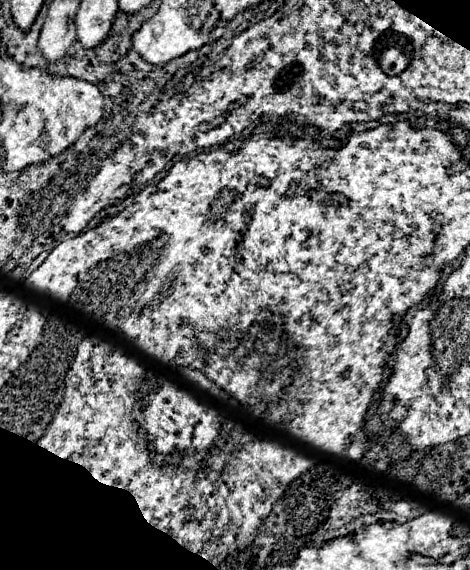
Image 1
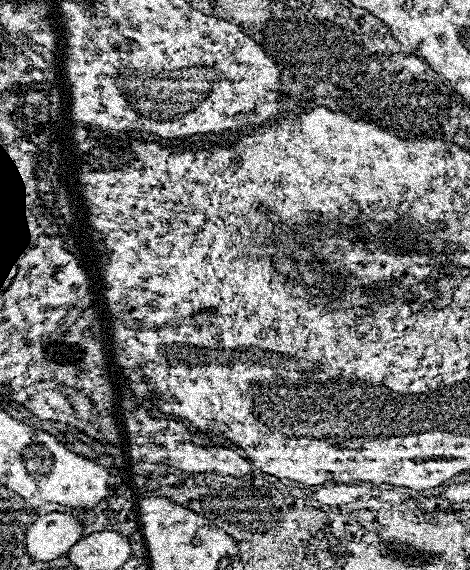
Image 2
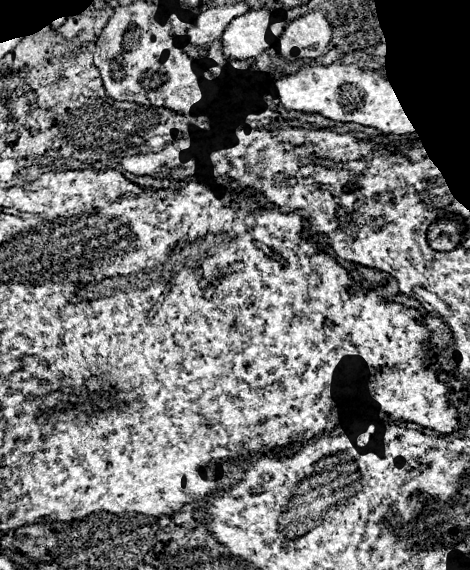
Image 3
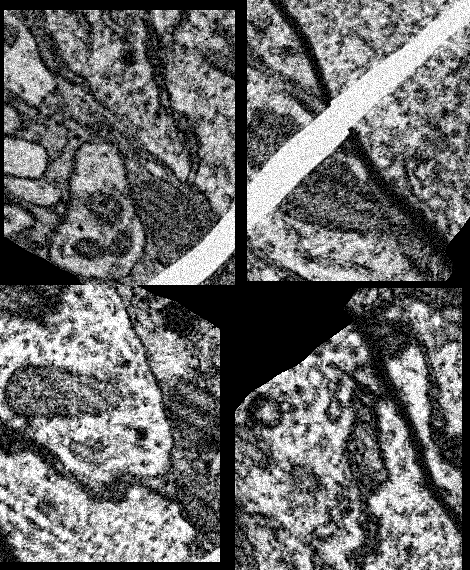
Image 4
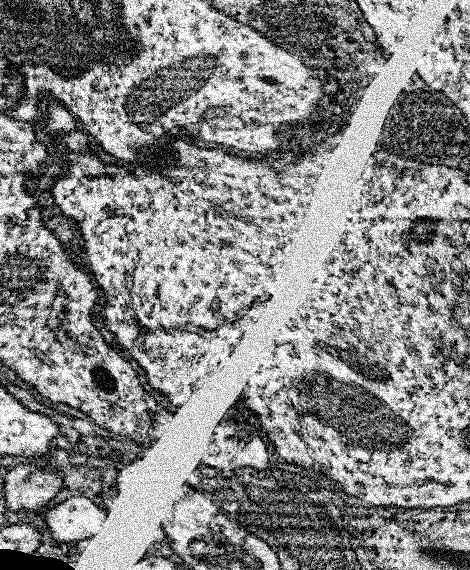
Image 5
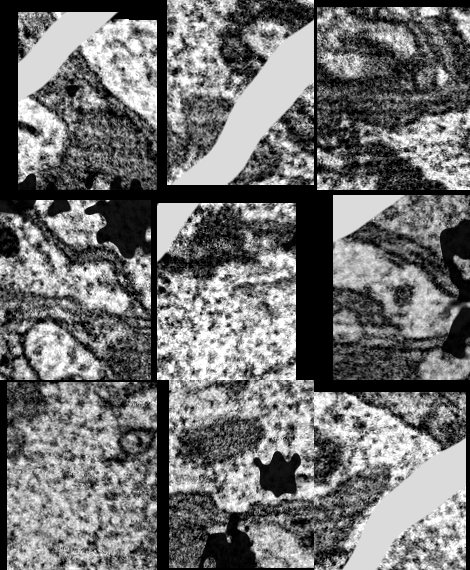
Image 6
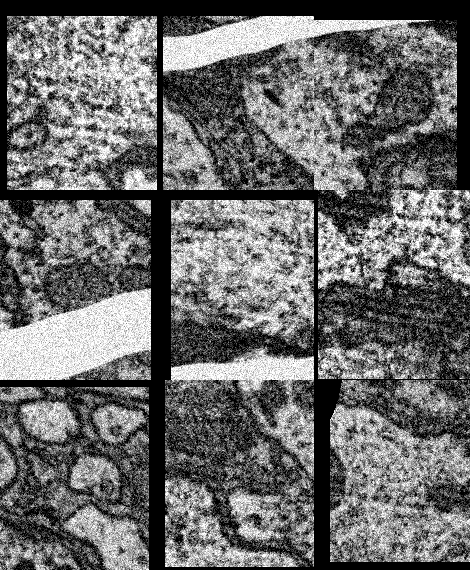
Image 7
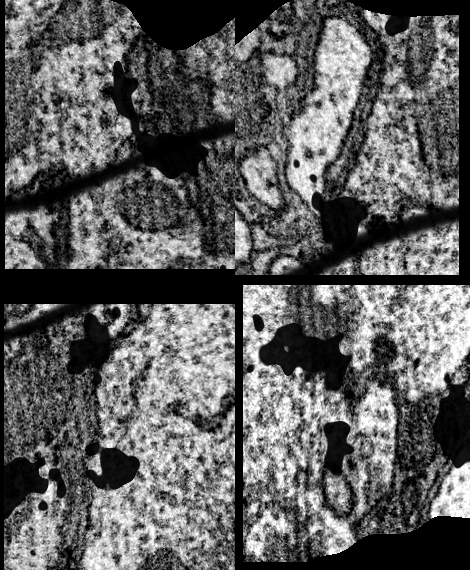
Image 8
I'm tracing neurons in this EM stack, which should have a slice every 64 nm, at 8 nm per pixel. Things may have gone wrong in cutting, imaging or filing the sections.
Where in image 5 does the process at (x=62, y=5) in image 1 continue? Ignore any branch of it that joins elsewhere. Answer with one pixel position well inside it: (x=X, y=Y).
(x=152, y=569)

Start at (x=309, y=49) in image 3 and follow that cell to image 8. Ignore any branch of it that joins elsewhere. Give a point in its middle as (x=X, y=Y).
(x=258, y=172)

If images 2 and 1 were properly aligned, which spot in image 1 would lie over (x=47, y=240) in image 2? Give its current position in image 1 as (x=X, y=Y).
(x=400, y=112)

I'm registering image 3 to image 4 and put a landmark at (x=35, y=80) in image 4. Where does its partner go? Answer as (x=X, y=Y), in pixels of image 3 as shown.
(x=300, y=100)

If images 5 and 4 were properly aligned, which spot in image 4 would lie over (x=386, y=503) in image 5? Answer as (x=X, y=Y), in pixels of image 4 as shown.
(x=288, y=265)

